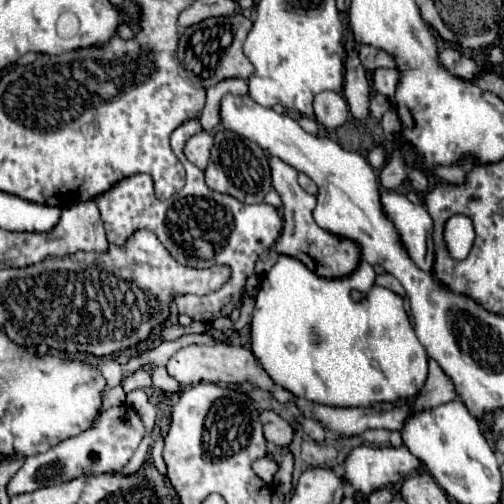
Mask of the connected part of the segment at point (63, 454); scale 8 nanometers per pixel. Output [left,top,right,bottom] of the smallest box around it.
[6,404,144,498]

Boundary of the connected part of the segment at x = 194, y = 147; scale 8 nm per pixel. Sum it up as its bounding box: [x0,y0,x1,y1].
[184,132,212,170]

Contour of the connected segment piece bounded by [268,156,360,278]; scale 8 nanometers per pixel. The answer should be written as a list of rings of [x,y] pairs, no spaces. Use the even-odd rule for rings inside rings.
[[[270,156],[268,164],[272,168],[272,188],[280,194],[282,198],[282,206],[284,206],[284,228],[280,238],[276,240],[274,248],[278,254],[286,254],[286,256],[294,256],[300,262],[304,262],[312,272],[316,272],[318,276],[324,278],[340,278],[350,274],[358,262],[360,262],[360,250],[352,240],[346,238],[336,238],[334,234],[326,232],[324,228],[320,228],[314,218],[312,218],[312,210],[316,206],[316,196],[304,192],[298,184],[298,172],[290,166],[284,164],[280,158]]]

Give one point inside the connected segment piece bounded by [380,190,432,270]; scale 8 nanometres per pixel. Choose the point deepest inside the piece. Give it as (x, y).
(414, 225)

